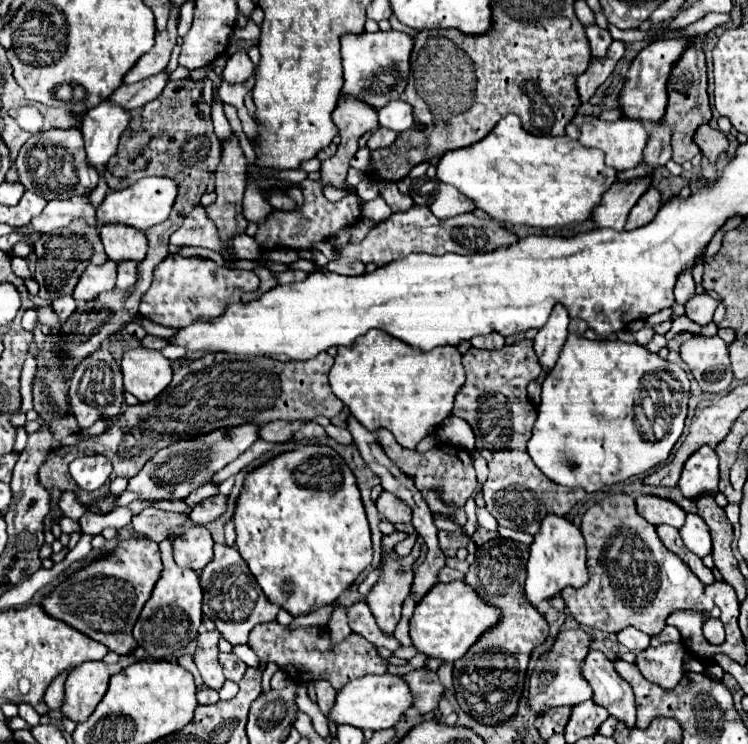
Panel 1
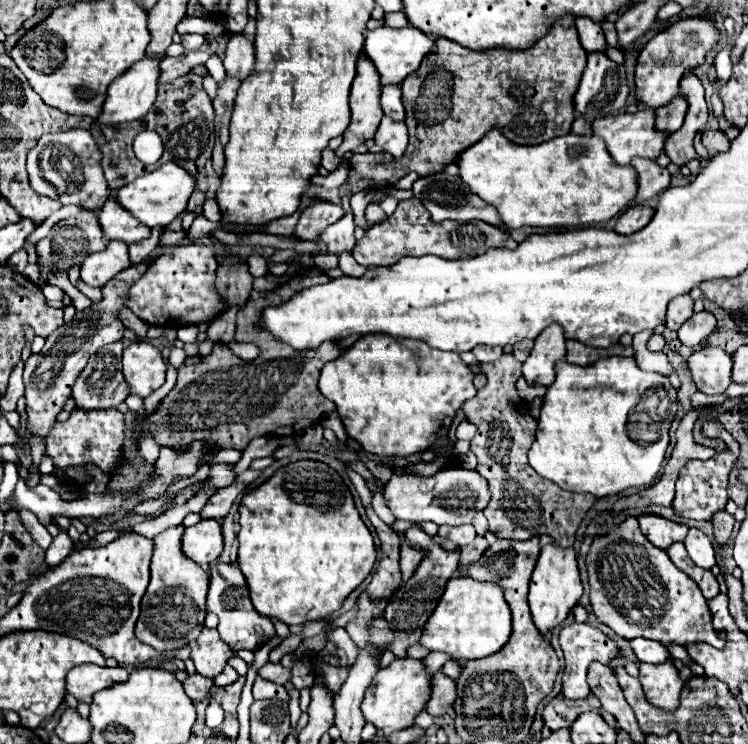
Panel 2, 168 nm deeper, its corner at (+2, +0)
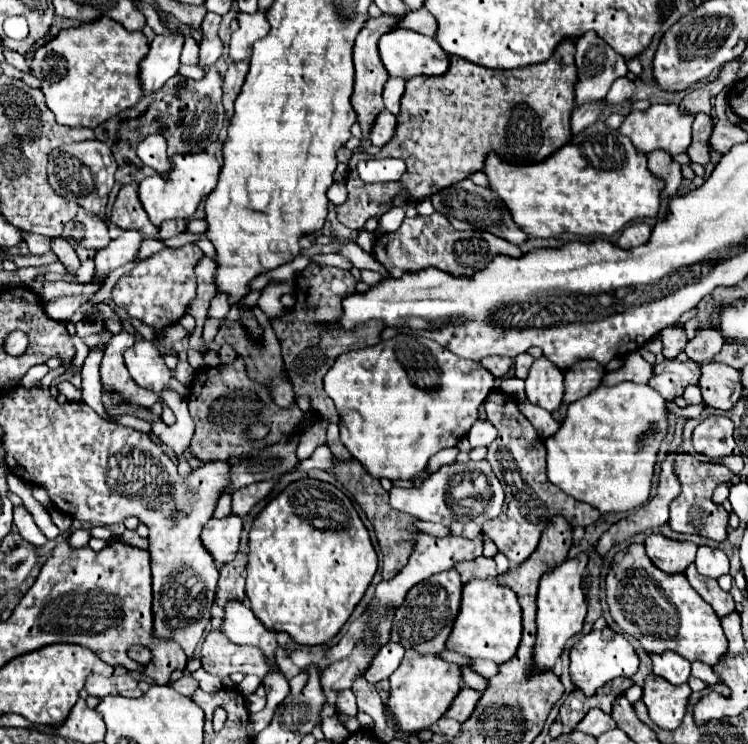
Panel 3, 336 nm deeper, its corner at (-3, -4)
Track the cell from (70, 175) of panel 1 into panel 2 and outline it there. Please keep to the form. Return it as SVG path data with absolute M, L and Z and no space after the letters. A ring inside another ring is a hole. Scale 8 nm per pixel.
M66 130L44 134L38 144L28 152L28 180L34 192L58 200L60 204L80 204L90 210L102 208L110 198L106 178L100 168L100 150L88 130Z

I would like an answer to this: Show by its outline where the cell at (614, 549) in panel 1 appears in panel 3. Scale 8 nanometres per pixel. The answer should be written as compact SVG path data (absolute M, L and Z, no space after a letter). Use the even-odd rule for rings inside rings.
M631 544L625 552L619 552L613 560L613 566L607 574L607 604L611 608L611 616L615 624L629 636L641 642L645 650L651 654L663 654L663 652L675 652L689 662L703 662L707 666L715 666L723 656L727 654L727 638L721 628L721 620L715 616L711 606L691 588L687 578L683 574L667 576L645 554L645 548L641 544Z

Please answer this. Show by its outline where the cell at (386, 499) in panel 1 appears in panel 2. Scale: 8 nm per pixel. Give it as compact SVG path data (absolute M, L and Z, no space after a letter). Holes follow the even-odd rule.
M454 466L448 470L440 470L430 478L408 474L408 472L404 474L394 472L390 482L384 486L384 500L386 506L392 510L392 514L400 520L408 520L408 522L432 520L438 526L440 524L460 526L460 524L470 524L474 512L486 508L490 500L490 492L486 480L476 470Z

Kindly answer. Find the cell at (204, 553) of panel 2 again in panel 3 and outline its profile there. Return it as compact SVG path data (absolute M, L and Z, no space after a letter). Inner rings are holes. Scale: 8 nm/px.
M235 514L225 516L221 520L211 518L203 528L203 544L215 558L215 564L221 568L231 562L239 550L239 536L243 530L243 520Z

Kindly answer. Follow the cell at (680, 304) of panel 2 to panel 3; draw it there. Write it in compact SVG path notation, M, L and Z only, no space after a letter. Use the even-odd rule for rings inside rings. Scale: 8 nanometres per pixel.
M669 326L669 328L665 328L663 332L661 332L661 340L663 340L663 358L667 358L667 360L675 360L677 358L677 354L685 348L685 344L687 344L687 338L685 338L685 332L681 330L681 328L673 328L673 326Z

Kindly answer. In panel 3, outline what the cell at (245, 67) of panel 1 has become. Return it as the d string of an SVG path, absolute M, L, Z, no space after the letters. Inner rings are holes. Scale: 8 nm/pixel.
M261 8L255 14L239 12L237 22L239 22L239 28L231 34L231 44L229 44L229 56L233 62L249 58L253 44L259 38L267 36L267 32L269 32L267 16L265 16L265 10L261 10Z

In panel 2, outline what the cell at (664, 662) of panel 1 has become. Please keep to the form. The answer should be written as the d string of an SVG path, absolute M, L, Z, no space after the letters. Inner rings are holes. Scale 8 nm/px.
M668 660L666 664L638 662L638 668L640 668L638 680L642 682L644 694L650 700L650 704L664 710L674 710L678 706L680 690L684 686L674 662L672 660Z

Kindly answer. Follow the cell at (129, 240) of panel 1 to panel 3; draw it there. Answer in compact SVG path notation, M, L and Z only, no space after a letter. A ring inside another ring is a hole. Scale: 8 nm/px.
M127 184L119 190L117 200L113 204L113 216L111 222L121 230L135 230L143 234L145 238L155 236L159 228L147 220L147 214L143 212L143 206L139 204L139 186Z

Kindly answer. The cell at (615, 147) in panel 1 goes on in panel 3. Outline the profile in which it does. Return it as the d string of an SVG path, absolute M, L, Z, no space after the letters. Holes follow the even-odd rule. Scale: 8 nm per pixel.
M655 104L643 112L629 112L629 116L625 118L625 122L621 124L621 132L625 136L629 136L635 144L635 148L643 154L649 154L653 152L655 148L663 148L667 152L671 152L673 156L675 154L681 154L689 148L691 144L691 124L693 124L693 114L687 114L687 112L681 112L677 104Z

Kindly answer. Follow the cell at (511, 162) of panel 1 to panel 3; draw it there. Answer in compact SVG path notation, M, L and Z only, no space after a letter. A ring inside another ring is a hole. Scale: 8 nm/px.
M597 120L585 128L581 136L575 136L573 142L565 144L559 152L555 152L555 156L549 156L541 164L513 166L491 154L485 164L485 174L491 190L501 196L513 220L531 238L559 238L565 232L583 238L613 236L631 222L655 218L659 214L663 192L663 180L659 180L647 168L647 156L643 156L643 152L635 152L631 140L627 140L627 136L623 136L619 130L611 130L603 120Z

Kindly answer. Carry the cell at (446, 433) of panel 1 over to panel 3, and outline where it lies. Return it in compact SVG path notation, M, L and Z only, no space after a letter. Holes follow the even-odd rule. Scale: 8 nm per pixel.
M479 420L479 422L475 422L471 426L469 442L471 442L473 448L477 448L477 446L489 446L491 440L495 440L495 436L497 436L495 426L491 422L487 422L487 420Z

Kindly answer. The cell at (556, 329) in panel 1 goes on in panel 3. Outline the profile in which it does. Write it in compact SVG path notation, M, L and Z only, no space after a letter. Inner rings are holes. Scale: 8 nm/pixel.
M541 356L533 362L529 376L525 380L527 400L545 408L547 412L555 412L563 400L563 370Z

